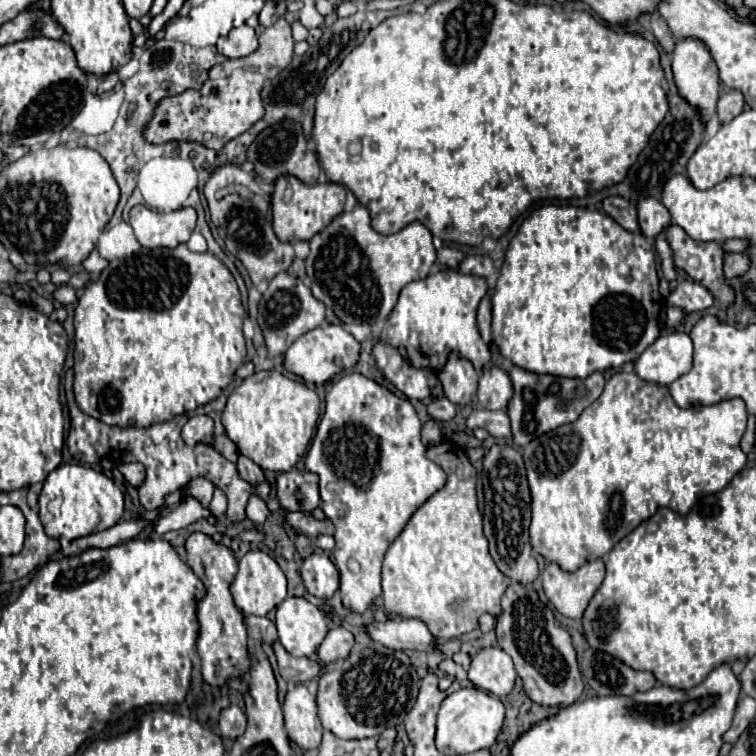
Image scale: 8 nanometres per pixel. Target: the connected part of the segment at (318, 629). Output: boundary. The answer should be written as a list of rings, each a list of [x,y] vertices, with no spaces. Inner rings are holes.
[[[286,598],[276,612],[278,638],[292,656],[312,656],[328,634],[328,620],[304,598]]]

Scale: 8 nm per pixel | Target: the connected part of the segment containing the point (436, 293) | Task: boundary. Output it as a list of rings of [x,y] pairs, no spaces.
[[[440,270],[436,274],[428,274],[424,280],[410,282],[400,292],[398,304],[382,330],[382,340],[398,346],[418,368],[432,368],[434,372],[440,372],[448,356],[458,354],[468,358],[475,370],[480,372],[484,364],[490,362],[492,350],[492,346],[484,344],[476,324],[476,310],[486,290],[486,278],[462,274],[458,270]]]

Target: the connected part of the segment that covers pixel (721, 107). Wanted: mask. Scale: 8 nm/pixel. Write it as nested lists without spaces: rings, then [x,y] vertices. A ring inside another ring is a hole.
[[[726,90],[718,100],[718,118],[722,124],[734,120],[744,110],[744,96],[738,90]]]

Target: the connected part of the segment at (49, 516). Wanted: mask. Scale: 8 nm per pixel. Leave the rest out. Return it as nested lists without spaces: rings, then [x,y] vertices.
[[[60,464],[44,480],[38,506],[40,520],[48,536],[52,536],[54,530],[56,536],[74,540],[80,536],[88,536],[92,532],[102,532],[120,522],[124,514],[124,494],[112,478],[108,478],[104,472],[96,472],[88,464]]]

